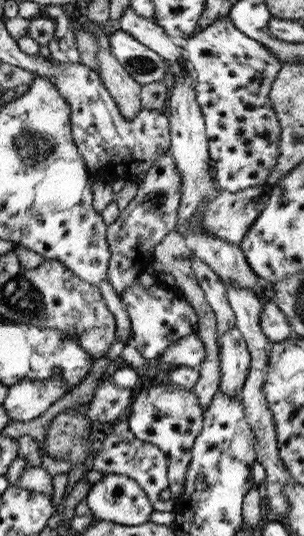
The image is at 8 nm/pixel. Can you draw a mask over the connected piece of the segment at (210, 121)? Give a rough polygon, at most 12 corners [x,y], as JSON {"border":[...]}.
{"border":[[228,17],[181,48],[217,190],[266,183],[279,61]]}

